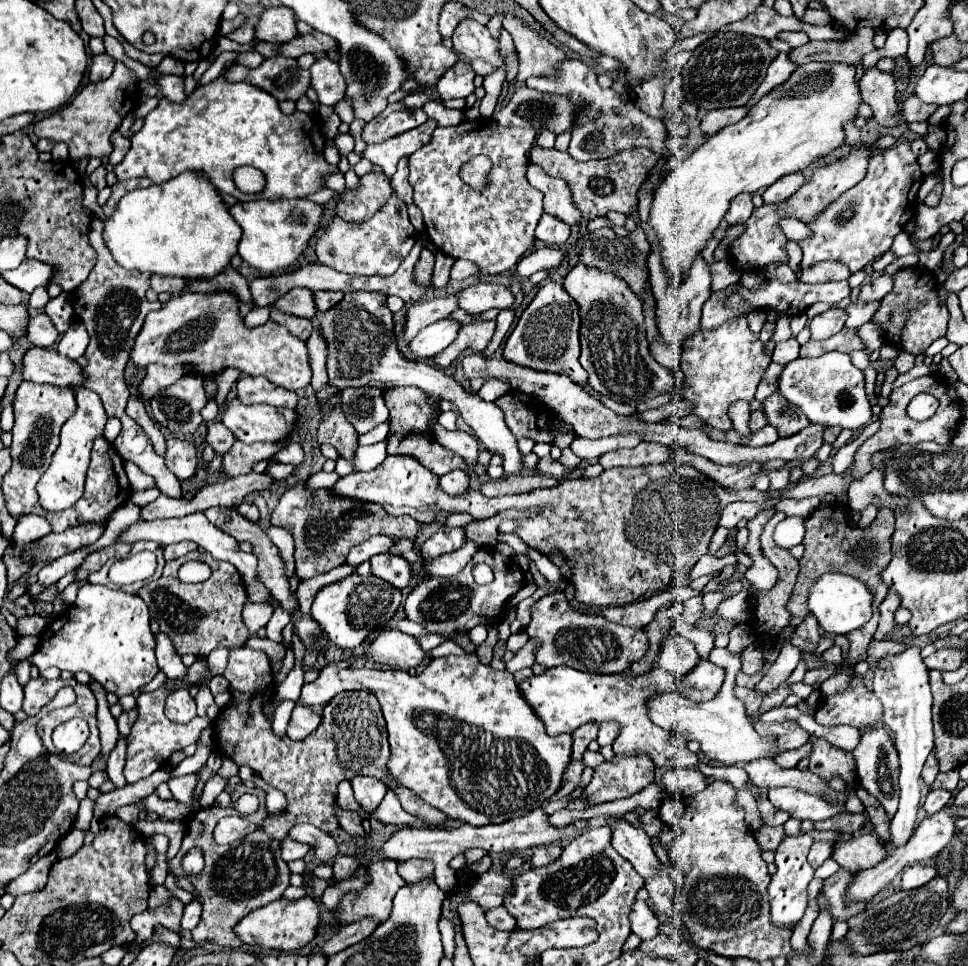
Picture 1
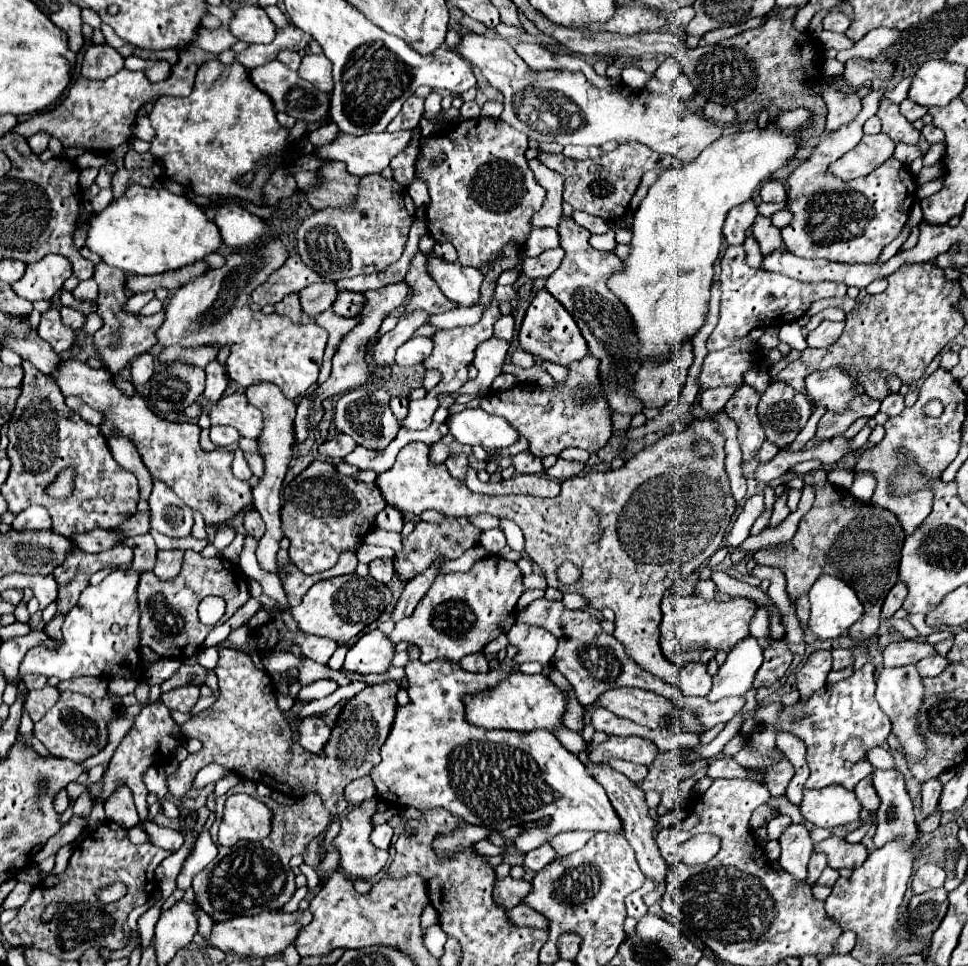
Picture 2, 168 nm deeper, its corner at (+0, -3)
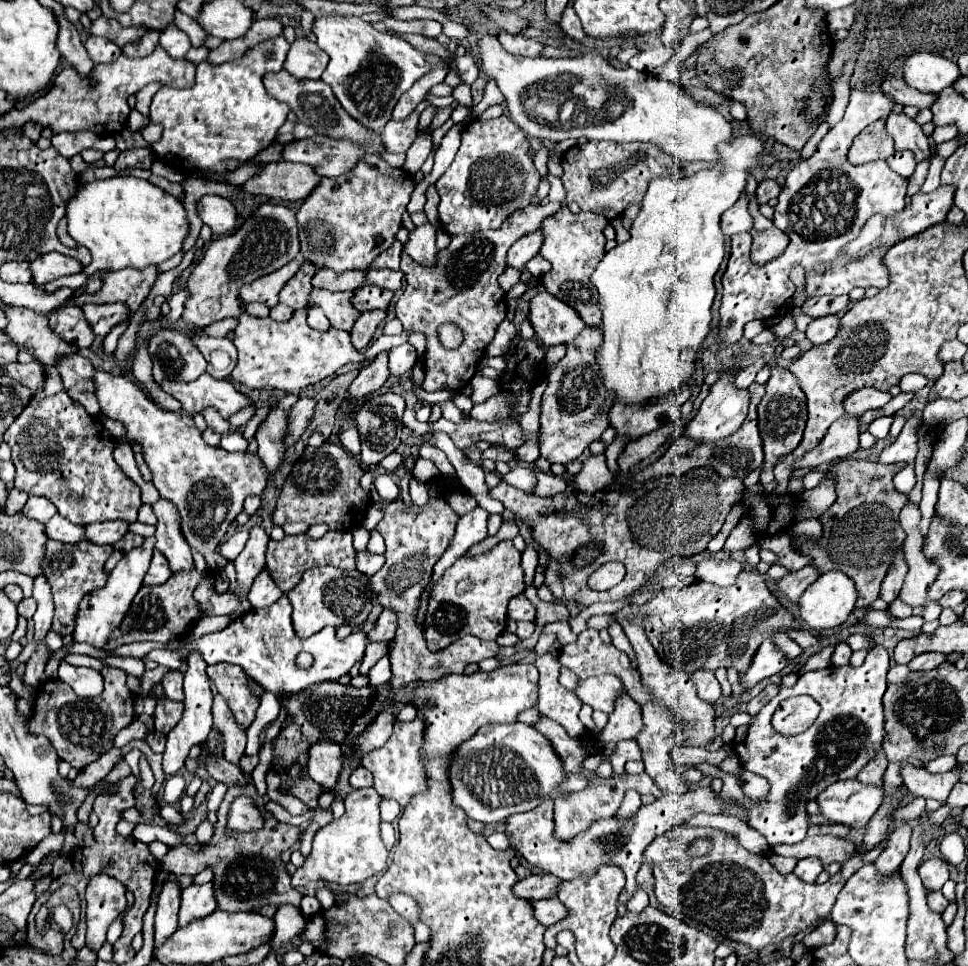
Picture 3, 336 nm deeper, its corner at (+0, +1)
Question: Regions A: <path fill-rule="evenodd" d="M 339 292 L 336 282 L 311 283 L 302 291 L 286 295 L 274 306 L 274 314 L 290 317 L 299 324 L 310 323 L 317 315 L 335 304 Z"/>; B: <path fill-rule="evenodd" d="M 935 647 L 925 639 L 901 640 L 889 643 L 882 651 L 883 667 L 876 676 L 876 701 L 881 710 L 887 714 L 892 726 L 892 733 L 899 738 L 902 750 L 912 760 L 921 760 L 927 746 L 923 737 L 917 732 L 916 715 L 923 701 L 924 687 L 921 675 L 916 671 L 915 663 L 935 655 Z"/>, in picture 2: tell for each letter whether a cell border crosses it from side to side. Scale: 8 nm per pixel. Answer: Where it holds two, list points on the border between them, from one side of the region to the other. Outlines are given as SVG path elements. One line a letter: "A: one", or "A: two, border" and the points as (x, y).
A: two, border (298, 292), (300, 306), (313, 318)
B: two, border (913, 664), (898, 666), (883, 667)

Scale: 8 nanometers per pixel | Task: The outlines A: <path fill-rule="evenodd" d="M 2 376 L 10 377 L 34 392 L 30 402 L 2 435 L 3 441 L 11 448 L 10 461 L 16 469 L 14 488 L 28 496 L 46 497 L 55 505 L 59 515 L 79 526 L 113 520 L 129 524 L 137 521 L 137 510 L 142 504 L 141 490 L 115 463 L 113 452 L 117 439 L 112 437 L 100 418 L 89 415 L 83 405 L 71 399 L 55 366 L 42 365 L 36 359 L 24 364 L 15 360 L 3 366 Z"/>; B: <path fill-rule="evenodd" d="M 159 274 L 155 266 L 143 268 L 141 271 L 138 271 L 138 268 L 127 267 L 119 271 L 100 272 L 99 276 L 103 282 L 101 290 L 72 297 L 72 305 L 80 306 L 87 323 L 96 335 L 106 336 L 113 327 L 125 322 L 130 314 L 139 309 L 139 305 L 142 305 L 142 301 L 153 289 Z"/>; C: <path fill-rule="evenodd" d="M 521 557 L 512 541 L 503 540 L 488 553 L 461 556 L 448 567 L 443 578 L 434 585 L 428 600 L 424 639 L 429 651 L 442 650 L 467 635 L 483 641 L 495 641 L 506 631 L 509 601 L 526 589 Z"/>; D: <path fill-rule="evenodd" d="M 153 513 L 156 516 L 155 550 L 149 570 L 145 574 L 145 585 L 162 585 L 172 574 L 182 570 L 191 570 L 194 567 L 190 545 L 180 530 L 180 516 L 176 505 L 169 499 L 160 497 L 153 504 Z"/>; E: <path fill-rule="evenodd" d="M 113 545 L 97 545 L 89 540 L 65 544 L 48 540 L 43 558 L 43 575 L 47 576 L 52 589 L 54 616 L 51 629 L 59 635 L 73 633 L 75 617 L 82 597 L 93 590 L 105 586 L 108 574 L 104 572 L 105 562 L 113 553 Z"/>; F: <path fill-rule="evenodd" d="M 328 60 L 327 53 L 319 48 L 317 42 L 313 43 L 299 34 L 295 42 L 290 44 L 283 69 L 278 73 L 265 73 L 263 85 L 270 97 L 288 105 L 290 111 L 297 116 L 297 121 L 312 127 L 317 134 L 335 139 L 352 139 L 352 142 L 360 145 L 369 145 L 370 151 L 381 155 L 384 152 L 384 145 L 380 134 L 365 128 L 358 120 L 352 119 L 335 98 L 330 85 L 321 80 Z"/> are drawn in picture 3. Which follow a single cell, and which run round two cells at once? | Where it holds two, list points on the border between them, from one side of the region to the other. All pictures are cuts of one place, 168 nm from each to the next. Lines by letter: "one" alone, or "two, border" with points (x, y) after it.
A: two, border (43, 365), (44, 381), (41, 389), (34, 392)
B: two, border (80, 306), (86, 302), (109, 303), (120, 301), (127, 307), (130, 313)
C: one
D: two, border (156, 547), (166, 559), (172, 573)
E: one
F: two, border (283, 69), (300, 78), (320, 80)

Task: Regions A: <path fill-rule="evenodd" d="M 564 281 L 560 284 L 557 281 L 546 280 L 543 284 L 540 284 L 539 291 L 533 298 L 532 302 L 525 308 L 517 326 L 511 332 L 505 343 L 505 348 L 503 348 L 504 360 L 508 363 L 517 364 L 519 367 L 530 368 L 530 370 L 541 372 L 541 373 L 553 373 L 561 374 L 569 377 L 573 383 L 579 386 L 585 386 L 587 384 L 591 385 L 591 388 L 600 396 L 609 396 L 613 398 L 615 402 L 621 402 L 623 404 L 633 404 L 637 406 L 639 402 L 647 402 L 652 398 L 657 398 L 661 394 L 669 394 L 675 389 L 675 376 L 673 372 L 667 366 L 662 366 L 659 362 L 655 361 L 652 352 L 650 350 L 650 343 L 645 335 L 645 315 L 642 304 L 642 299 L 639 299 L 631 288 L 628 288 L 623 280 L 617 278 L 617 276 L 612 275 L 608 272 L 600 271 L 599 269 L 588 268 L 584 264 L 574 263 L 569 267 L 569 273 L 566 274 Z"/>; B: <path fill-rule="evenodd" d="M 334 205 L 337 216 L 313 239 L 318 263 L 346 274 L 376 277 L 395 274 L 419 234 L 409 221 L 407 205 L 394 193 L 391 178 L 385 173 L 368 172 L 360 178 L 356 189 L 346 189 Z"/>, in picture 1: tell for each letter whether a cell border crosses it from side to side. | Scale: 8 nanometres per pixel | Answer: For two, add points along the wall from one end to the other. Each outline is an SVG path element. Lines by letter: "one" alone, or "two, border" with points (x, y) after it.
A: two, border (562, 283), (561, 286), (578, 306), (580, 317), (579, 362), (586, 372), (588, 383)
B: two, border (393, 192), (384, 204), (365, 221), (347, 221), (337, 216)

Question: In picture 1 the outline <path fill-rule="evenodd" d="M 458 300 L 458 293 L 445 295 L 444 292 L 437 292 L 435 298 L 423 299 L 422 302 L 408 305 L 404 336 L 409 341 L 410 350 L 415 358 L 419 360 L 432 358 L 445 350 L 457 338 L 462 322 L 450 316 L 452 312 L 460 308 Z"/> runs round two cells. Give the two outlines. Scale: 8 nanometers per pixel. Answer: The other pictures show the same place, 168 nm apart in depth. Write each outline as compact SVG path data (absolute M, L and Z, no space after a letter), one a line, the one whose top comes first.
M437 292L435 298L408 305L405 339L411 341L423 328L427 328L436 320L450 317L452 312L460 308L458 300L458 293L445 295L444 292Z
M451 317L436 320L427 328L423 328L422 332L419 332L415 338L409 341L410 350L419 360L432 358L452 344L461 327L462 322Z

